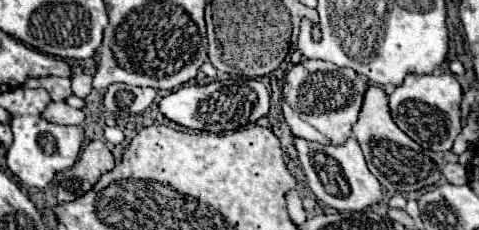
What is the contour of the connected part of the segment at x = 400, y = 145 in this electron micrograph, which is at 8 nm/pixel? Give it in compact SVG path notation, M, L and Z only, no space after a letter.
M378 85L368 87L360 119L352 131L364 151L368 169L382 183L382 187L386 191L392 191L392 193L418 191L418 189L436 185L442 179L442 167L444 167L442 153L422 149L416 141L412 141L406 133L402 133L398 129L398 125L394 123L394 119L390 115L388 95Z

